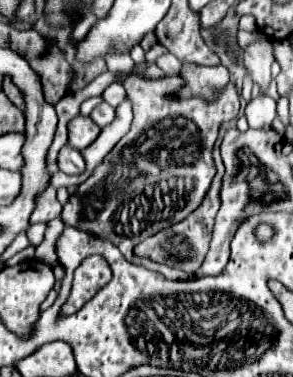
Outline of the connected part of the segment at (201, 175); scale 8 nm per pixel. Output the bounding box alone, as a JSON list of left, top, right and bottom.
[61,76,239,278]

